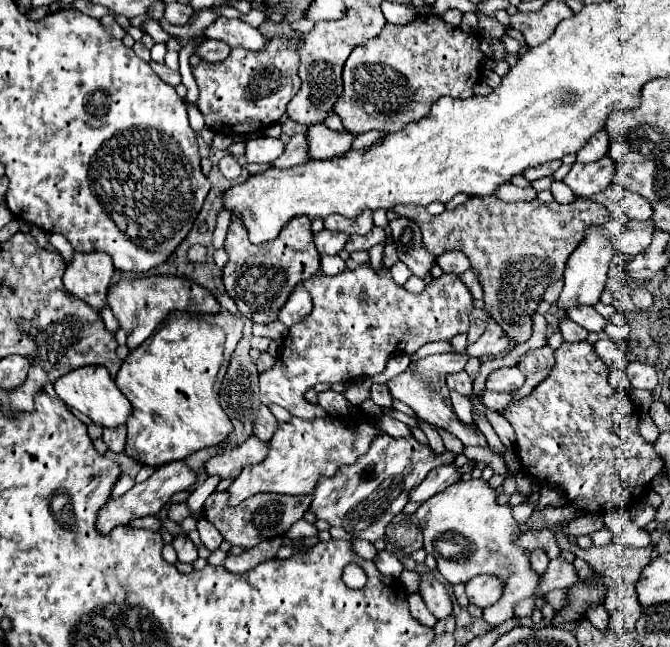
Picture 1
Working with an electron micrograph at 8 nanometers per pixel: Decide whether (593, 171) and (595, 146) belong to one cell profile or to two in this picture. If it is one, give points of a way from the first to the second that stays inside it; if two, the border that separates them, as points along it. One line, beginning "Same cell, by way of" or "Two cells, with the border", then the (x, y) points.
Two cells, with the border (577, 161), (581, 163), (595, 162), (596, 160), (600, 160), (600, 158), (603, 158), (607, 155)

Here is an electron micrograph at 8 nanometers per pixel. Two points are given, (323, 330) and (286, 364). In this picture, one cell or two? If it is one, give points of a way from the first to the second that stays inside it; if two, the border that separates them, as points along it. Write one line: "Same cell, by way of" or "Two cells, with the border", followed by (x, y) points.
Same cell, by way of (311, 368)

